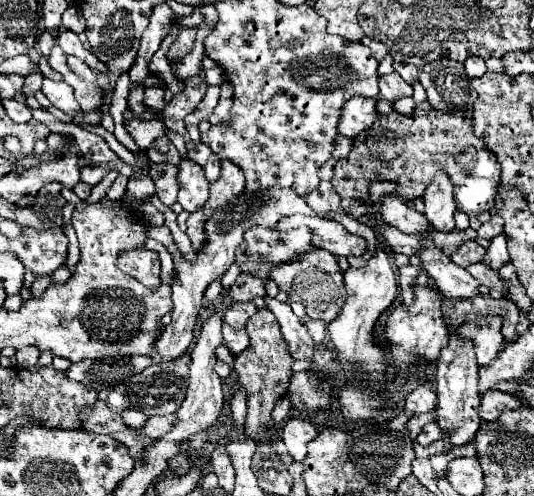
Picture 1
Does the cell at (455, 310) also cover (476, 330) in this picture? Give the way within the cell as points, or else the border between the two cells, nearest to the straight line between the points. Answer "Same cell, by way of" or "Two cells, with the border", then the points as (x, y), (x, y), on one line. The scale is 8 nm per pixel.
Two cells, with the border (458, 328), (463, 323), (480, 321), (492, 316), (501, 316), (503, 318), (502, 334), (506, 342)

